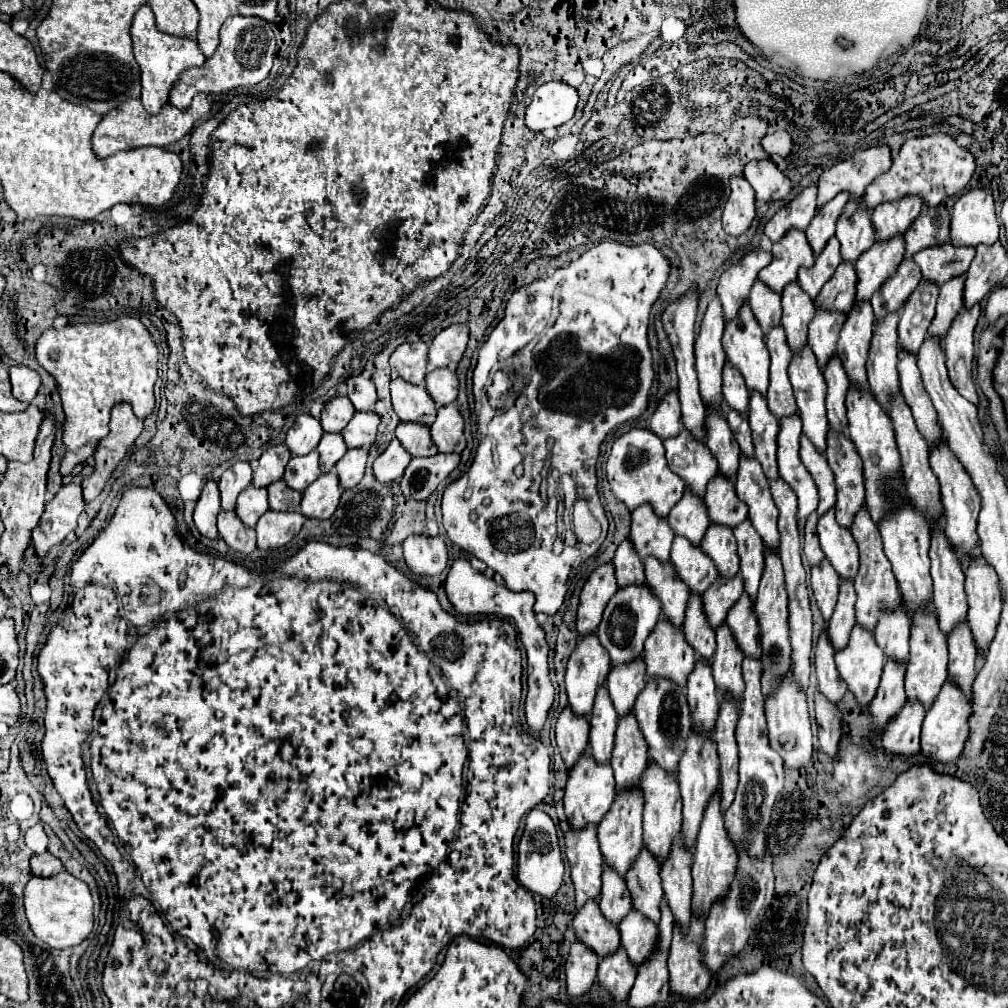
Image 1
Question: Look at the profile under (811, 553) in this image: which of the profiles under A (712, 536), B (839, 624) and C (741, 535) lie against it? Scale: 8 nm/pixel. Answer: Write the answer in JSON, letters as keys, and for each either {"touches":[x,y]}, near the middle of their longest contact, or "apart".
{"A":"apart","B":"apart","C":"apart"}

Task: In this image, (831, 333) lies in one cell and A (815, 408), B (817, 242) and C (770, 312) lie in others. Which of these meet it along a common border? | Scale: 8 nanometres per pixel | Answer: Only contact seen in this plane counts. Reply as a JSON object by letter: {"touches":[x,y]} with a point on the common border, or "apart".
{"A":{"touches":[815,357]},"B":"apart","C":"apart"}

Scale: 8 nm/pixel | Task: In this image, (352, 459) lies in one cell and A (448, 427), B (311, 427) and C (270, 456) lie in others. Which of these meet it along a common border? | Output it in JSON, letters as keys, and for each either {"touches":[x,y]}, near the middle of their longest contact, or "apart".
{"A":"apart","B":"apart","C":"apart"}

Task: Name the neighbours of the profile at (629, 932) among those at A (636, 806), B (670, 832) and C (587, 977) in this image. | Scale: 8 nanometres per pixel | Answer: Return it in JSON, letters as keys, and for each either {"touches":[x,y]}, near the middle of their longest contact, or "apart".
{"A":"apart","B":"apart","C":"apart"}

